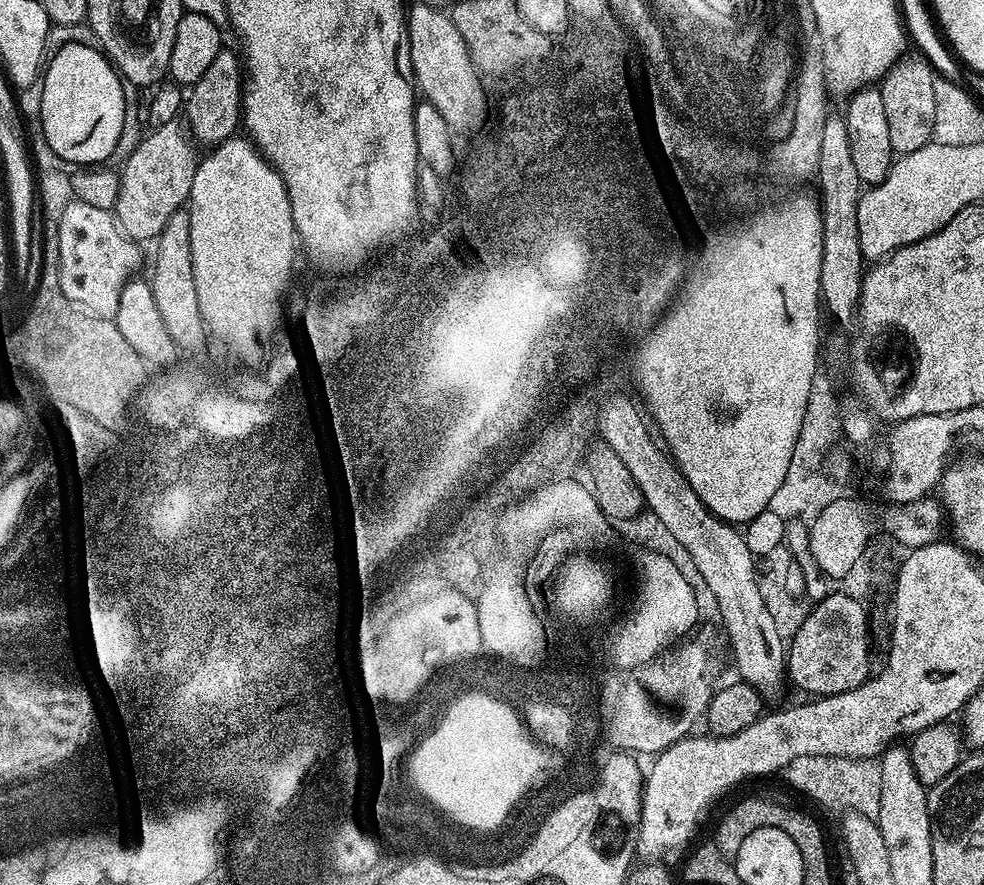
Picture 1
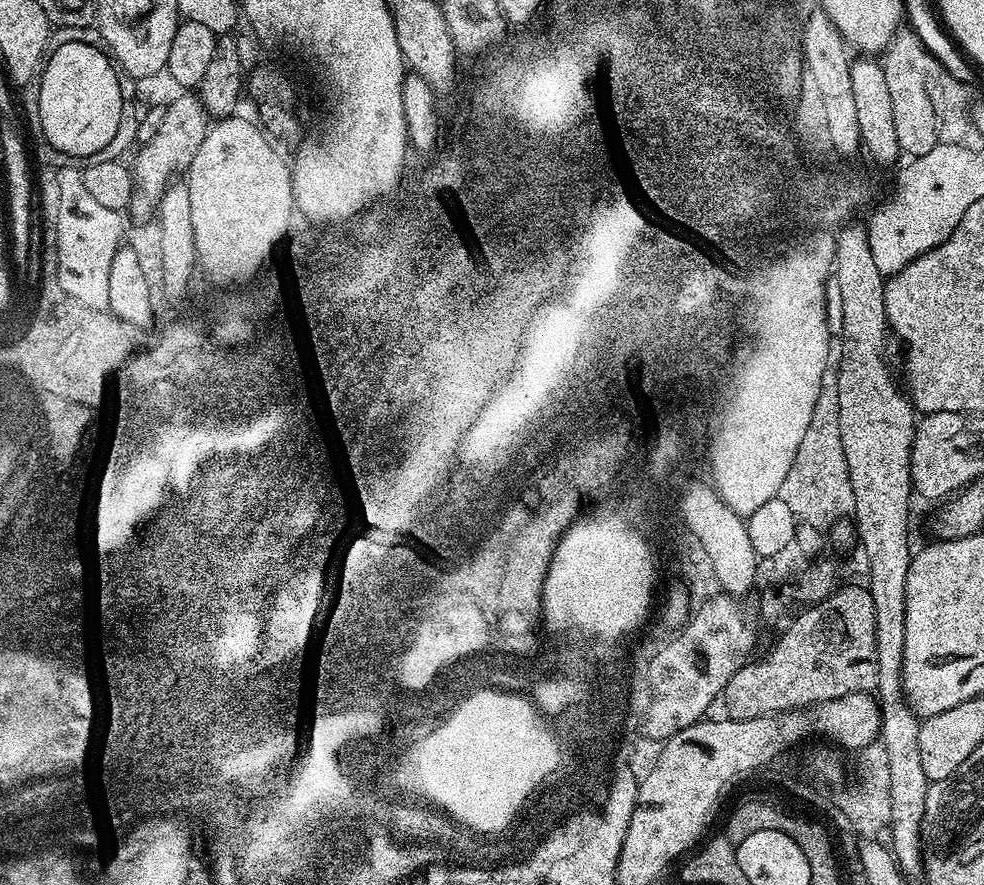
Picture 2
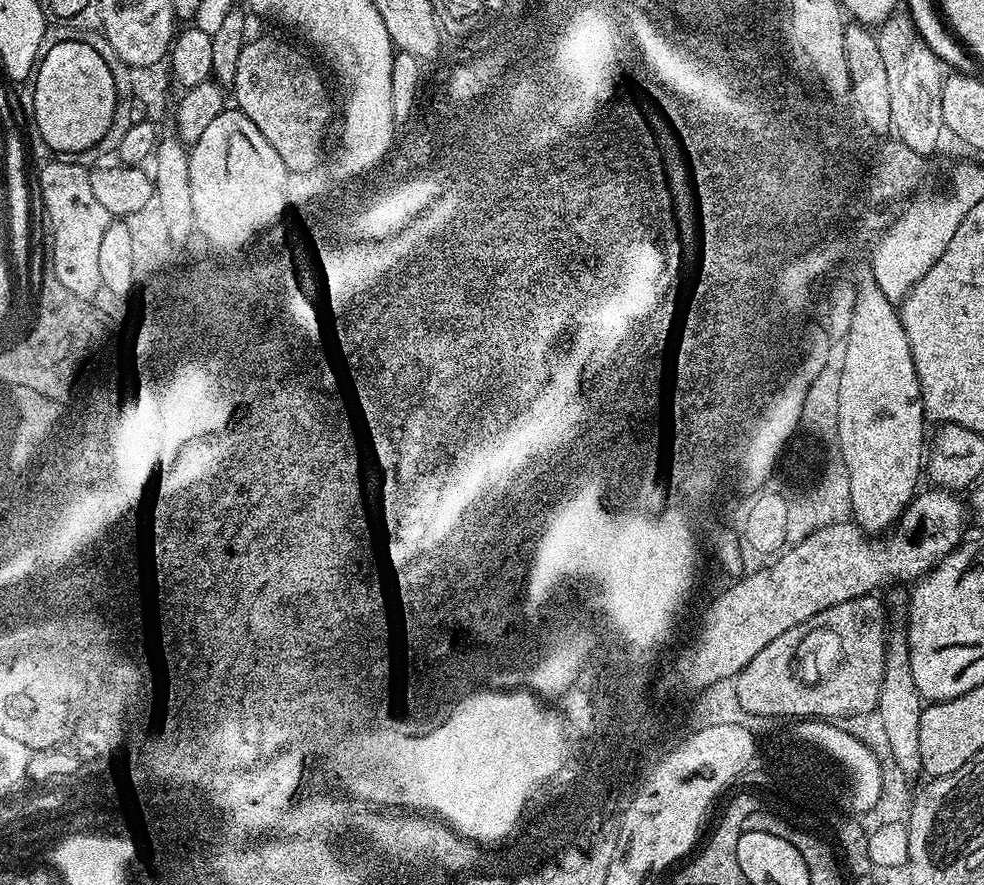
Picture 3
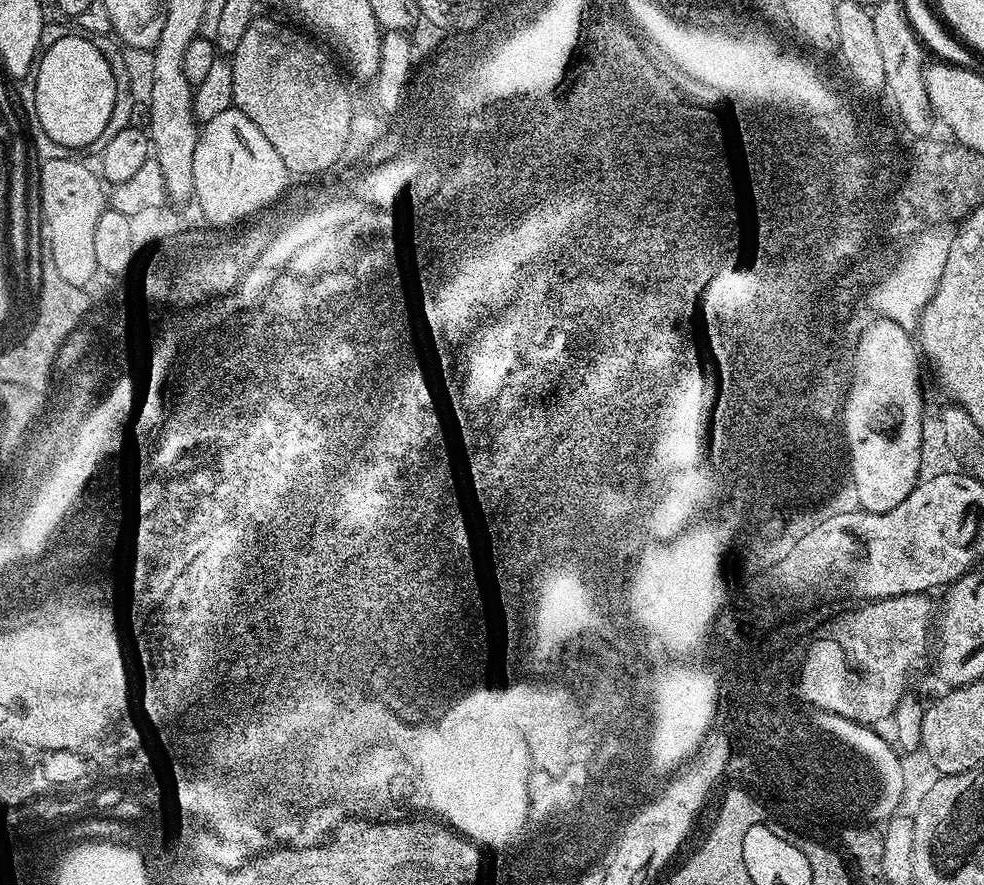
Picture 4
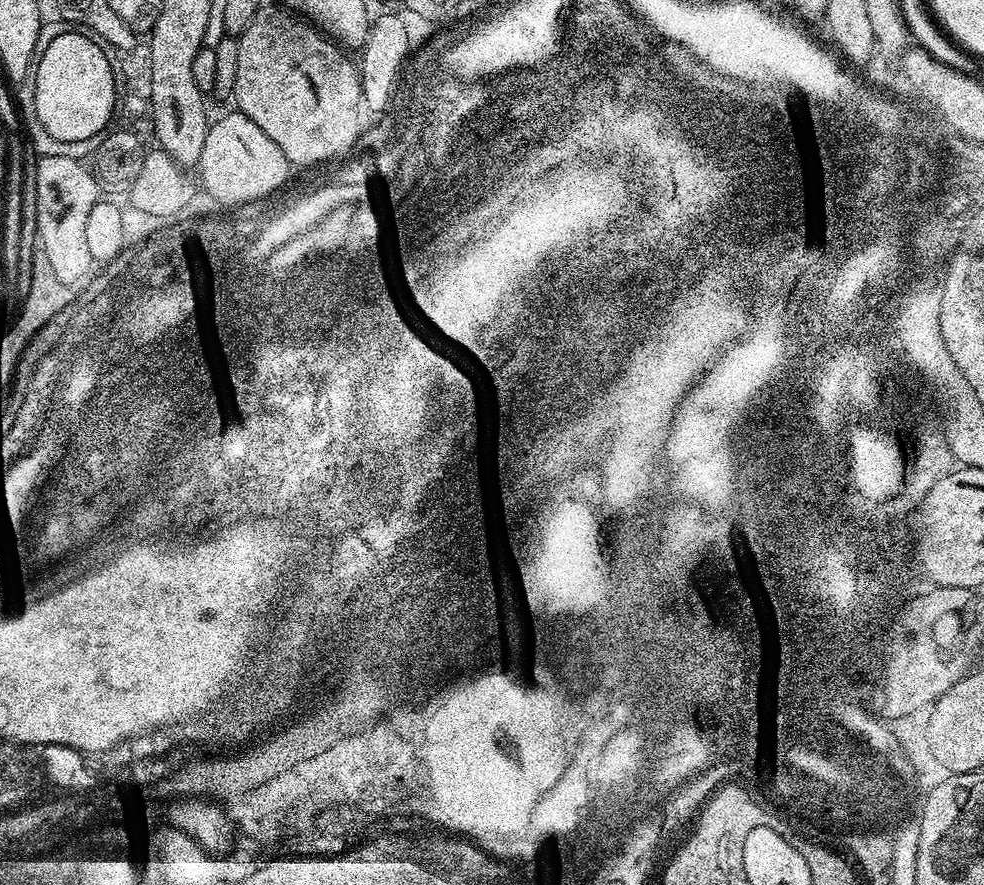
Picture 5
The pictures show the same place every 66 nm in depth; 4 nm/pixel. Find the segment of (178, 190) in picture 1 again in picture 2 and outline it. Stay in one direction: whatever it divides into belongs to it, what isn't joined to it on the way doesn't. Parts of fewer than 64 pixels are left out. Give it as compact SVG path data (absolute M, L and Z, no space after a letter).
M186 92L164 108L162 125L150 142L141 145L138 154L131 161L130 171L133 179L133 192L127 213L138 224L155 217L161 199L168 185L173 181L173 174L187 173L192 160L202 146L210 127L210 117L199 97Z

